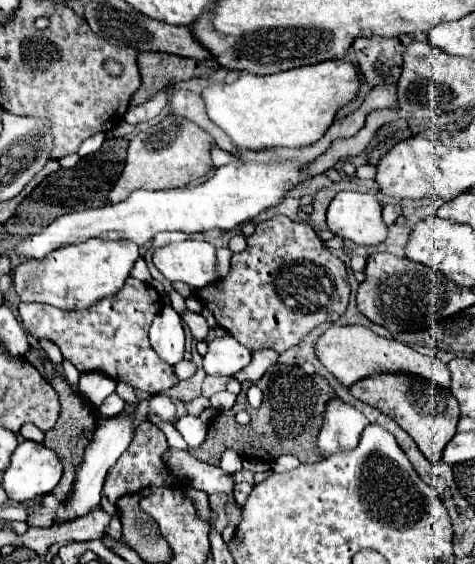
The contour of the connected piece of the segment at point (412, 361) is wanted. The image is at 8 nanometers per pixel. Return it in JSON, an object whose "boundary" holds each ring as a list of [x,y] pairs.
{"boundary":[[[360,324],[328,328],[316,340],[314,352],[316,352],[316,358],[320,360],[320,364],[328,372],[332,372],[334,378],[338,382],[342,382],[344,386],[350,386],[354,382],[358,382],[360,378],[366,378],[376,372],[410,372],[410,374],[420,374],[420,376],[436,382],[438,386],[444,386],[444,388],[450,386],[450,372],[448,372],[446,364],[442,364],[436,356],[418,354],[414,348],[410,348],[398,340],[392,340],[392,338],[382,338],[382,336],[374,334],[370,328],[360,326]]]}

